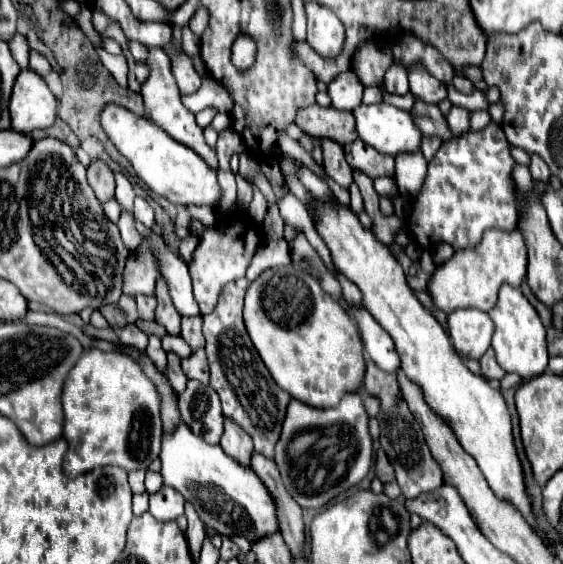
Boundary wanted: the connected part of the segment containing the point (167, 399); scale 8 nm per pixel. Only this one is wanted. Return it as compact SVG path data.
M130 350L128 352L130 356L134 356L142 366L144 366L144 372L152 378L152 382L156 382L156 388L160 390L160 396L162 396L162 424L164 424L164 432L166 434L172 434L176 430L176 426L182 422L180 418L180 412L178 412L178 402L176 398L172 396L172 390L168 386L168 380L164 374L160 374L154 364L148 360L148 358L142 358L136 350Z

